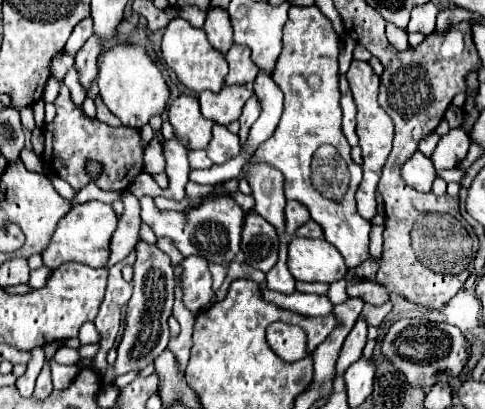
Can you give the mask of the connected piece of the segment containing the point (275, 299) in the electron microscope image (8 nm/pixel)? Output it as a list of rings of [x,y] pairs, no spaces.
[[[262,288],[262,296],[266,296],[266,300],[270,300],[272,304],[298,312],[302,316],[328,316],[332,314],[332,304],[326,296],[318,296],[318,294],[302,294],[302,292],[294,292],[294,294],[280,294],[268,288]]]

